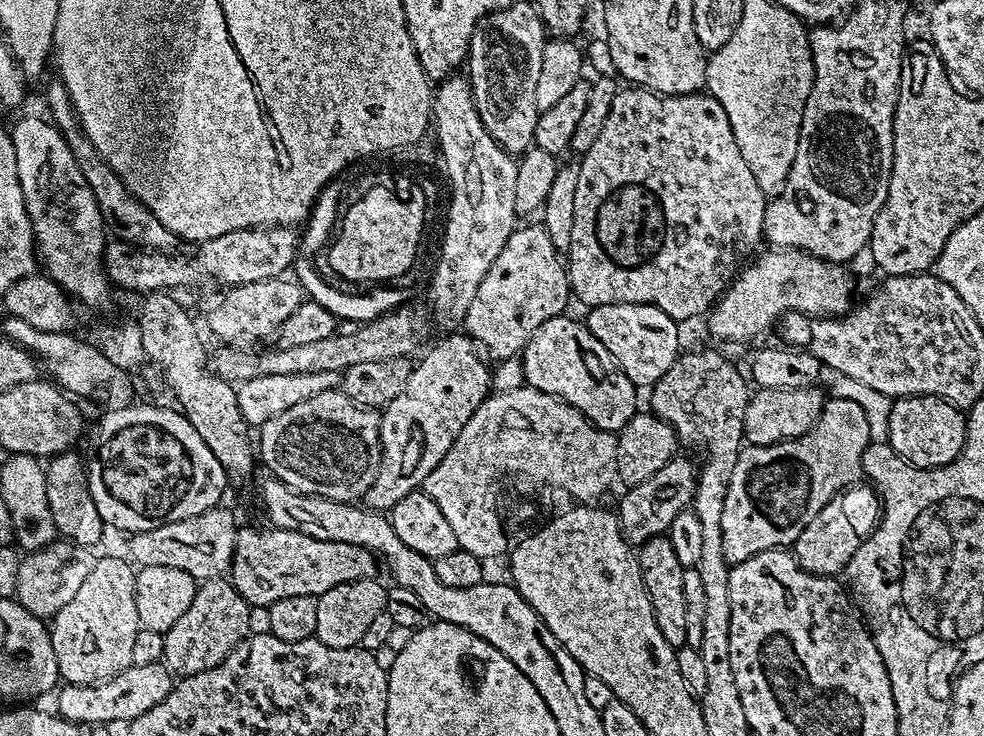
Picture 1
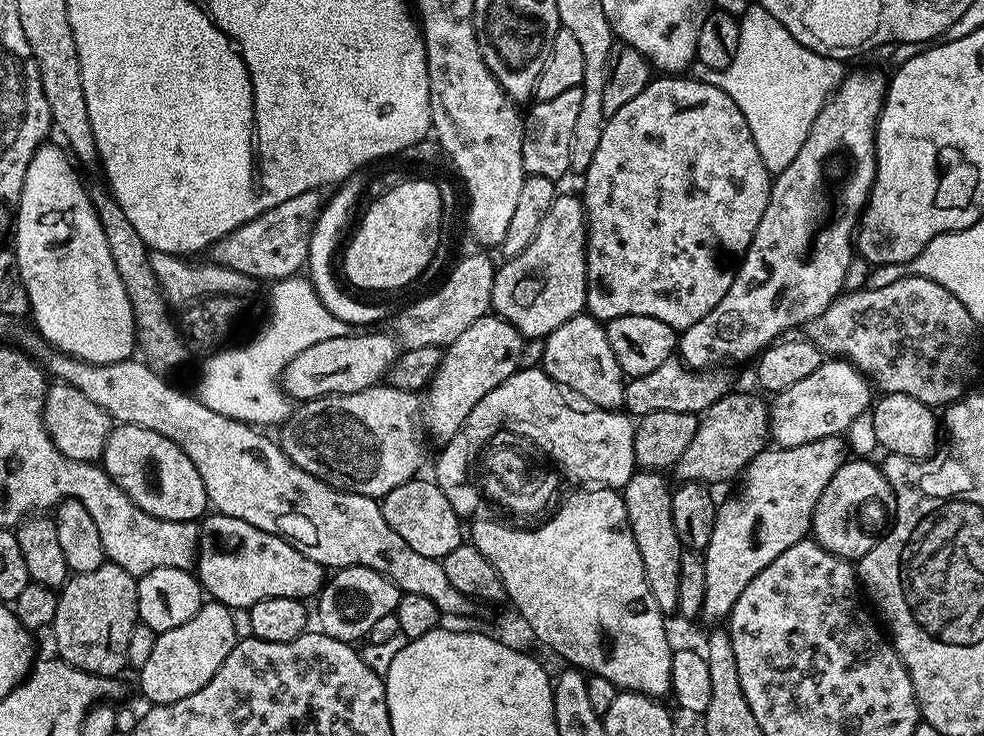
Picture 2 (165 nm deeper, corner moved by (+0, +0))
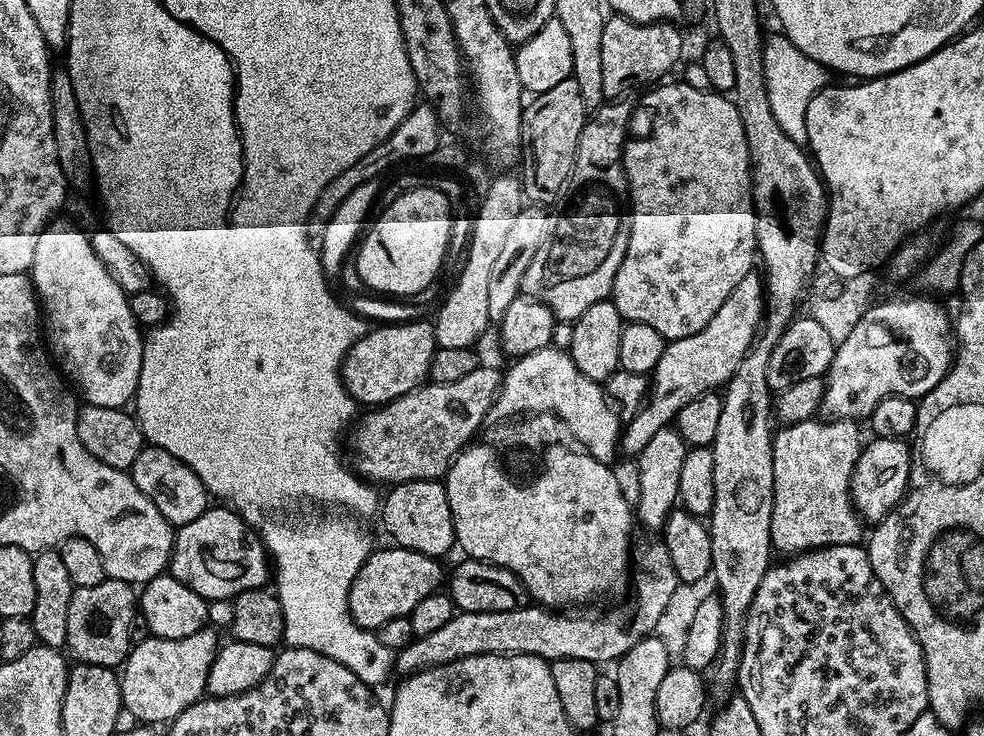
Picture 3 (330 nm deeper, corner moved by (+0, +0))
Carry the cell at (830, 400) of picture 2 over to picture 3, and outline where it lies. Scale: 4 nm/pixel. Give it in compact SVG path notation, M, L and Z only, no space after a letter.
M916 296L913 300L888 300L885 304L873 303L868 312L847 335L846 340L836 345L836 353L832 359L832 364L828 367L826 379L824 381L824 397L820 403L820 412L829 420L855 420L864 422L871 417L874 406L878 406L878 402L882 402L882 398L887 396L910 396L913 398L923 398L930 390L934 390L934 386L938 386L938 382L944 380L944 375L948 373L949 368L954 363L954 344L950 339L950 316L944 313L944 308L936 300L927 300L924 296Z

